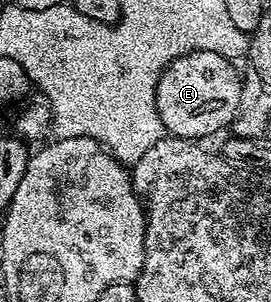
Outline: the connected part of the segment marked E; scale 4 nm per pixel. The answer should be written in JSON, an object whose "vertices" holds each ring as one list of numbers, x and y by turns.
{"vertices":[[188,51,185,55,178,55,177,58,165,64,164,71,157,78,157,116,161,119,162,128,174,139,192,139,194,141,205,141,208,135,221,131,230,126,233,118,237,116,237,110,241,104,242,76,239,74,232,62,219,53,210,51]]}

